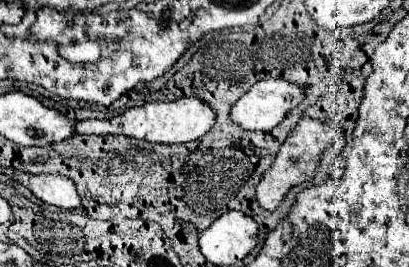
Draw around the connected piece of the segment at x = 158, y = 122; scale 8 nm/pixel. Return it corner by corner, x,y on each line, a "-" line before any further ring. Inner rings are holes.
183,96
173,102
149,102
145,106
135,106
111,120
83,120
77,124
77,134
123,134
155,144
181,144
205,136
213,128
215,120
217,114
207,102
197,96

